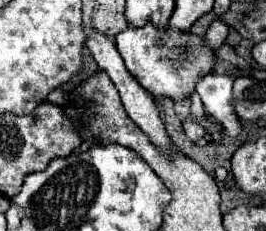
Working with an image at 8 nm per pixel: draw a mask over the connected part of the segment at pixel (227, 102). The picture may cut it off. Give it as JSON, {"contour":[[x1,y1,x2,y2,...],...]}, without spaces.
{"contour":[[207,74,197,82,195,90,199,92,203,106,213,120,221,122,221,126,225,126,227,130,235,130,235,126,241,126,241,122,233,114,233,104,231,104,233,78,231,76]]}

